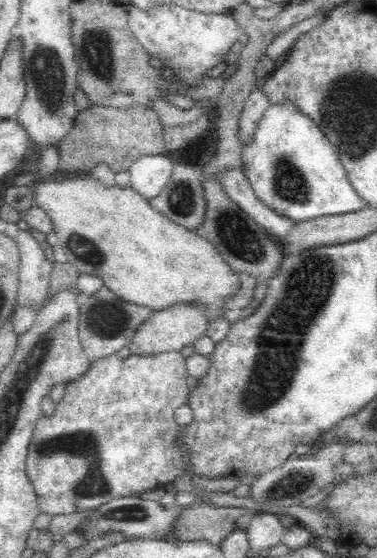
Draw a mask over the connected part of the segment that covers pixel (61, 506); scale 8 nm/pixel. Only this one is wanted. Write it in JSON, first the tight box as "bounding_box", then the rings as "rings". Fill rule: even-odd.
{"bounding_box":[26,352,192,515],"rings":[[[165,352],[151,356],[130,355],[128,359],[122,360],[117,354],[110,357],[91,362],[90,368],[77,379],[66,383],[63,388],[66,390],[59,403],[56,403],[53,415],[41,416],[35,424],[33,435],[28,447],[26,457],[26,470],[29,480],[33,484],[40,510],[49,515],[67,515],[70,513],[86,512],[94,510],[100,505],[119,497],[129,497],[130,495],[141,495],[149,489],[161,490],[164,484],[172,482],[175,478],[188,475],[191,469],[191,454],[187,452],[187,446],[183,444],[181,438],[181,425],[175,420],[175,409],[187,404],[187,397],[191,389],[192,380],[187,373],[186,359],[181,352]]]}

